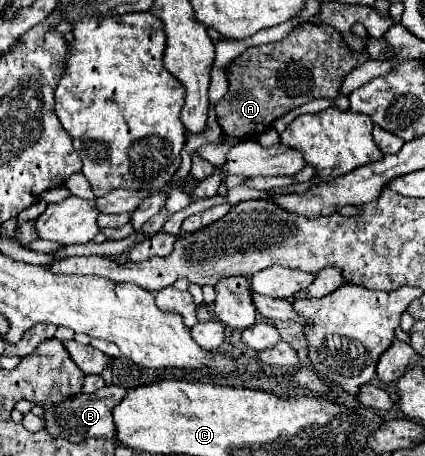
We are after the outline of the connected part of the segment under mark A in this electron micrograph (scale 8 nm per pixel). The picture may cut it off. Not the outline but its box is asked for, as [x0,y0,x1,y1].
[214,25,368,139]

